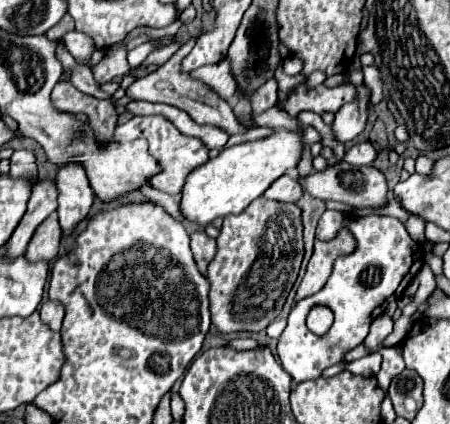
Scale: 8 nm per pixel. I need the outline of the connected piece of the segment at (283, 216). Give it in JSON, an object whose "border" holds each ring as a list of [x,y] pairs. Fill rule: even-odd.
{"border":[[[257,198],[251,202],[241,214],[229,214],[223,220],[223,228],[217,236],[217,254],[207,268],[207,280],[211,284],[209,300],[211,300],[211,320],[219,332],[231,334],[239,330],[247,332],[261,332],[273,322],[283,304],[287,294],[291,292],[299,268],[303,260],[303,224],[301,224],[301,208],[297,204],[283,204],[267,198]]]}

